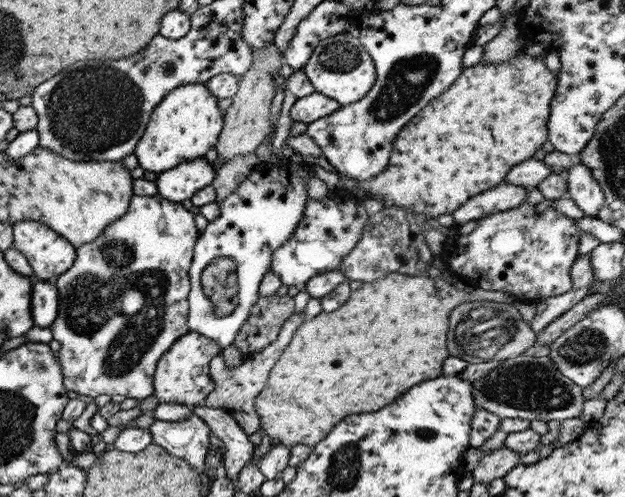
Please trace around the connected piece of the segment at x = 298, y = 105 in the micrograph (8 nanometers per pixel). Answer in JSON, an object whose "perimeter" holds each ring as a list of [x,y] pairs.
{"perimeter":[[[313,92],[309,96],[297,99],[290,109],[291,120],[304,123],[315,122],[325,116],[330,116],[341,108],[341,103],[320,92]]]}

